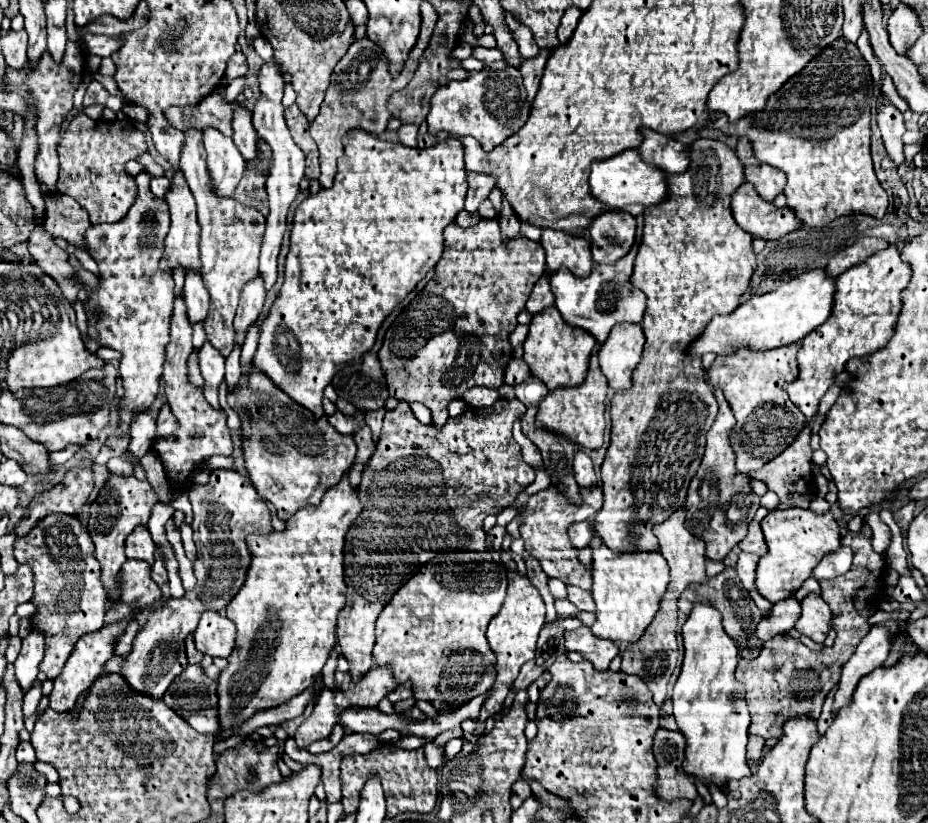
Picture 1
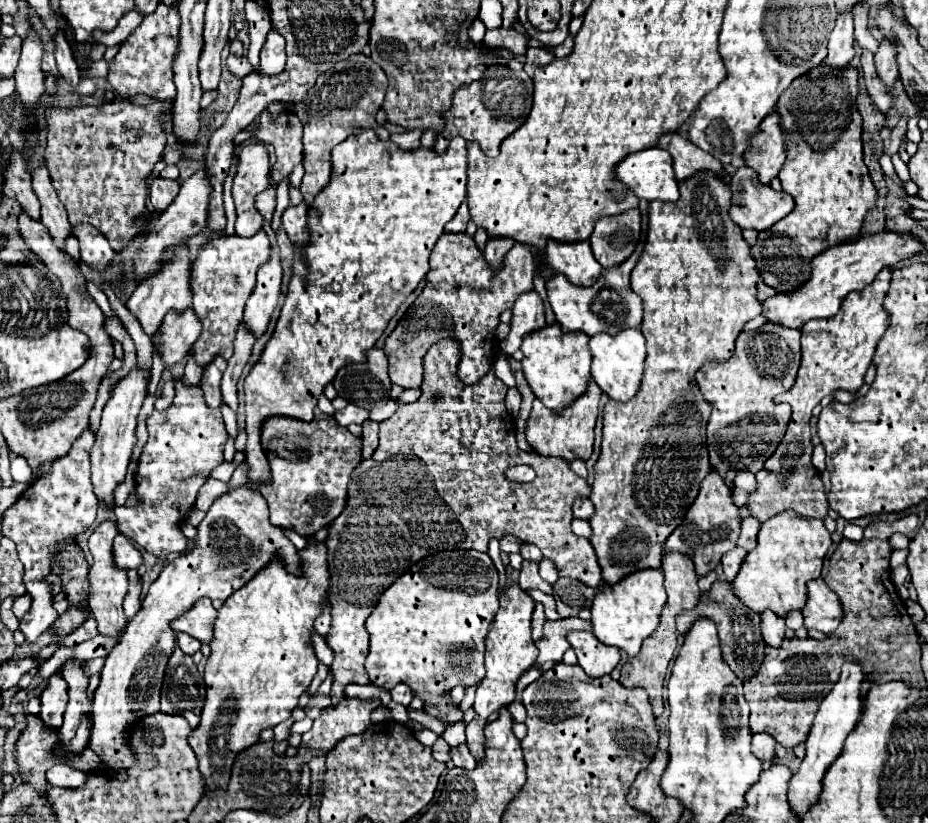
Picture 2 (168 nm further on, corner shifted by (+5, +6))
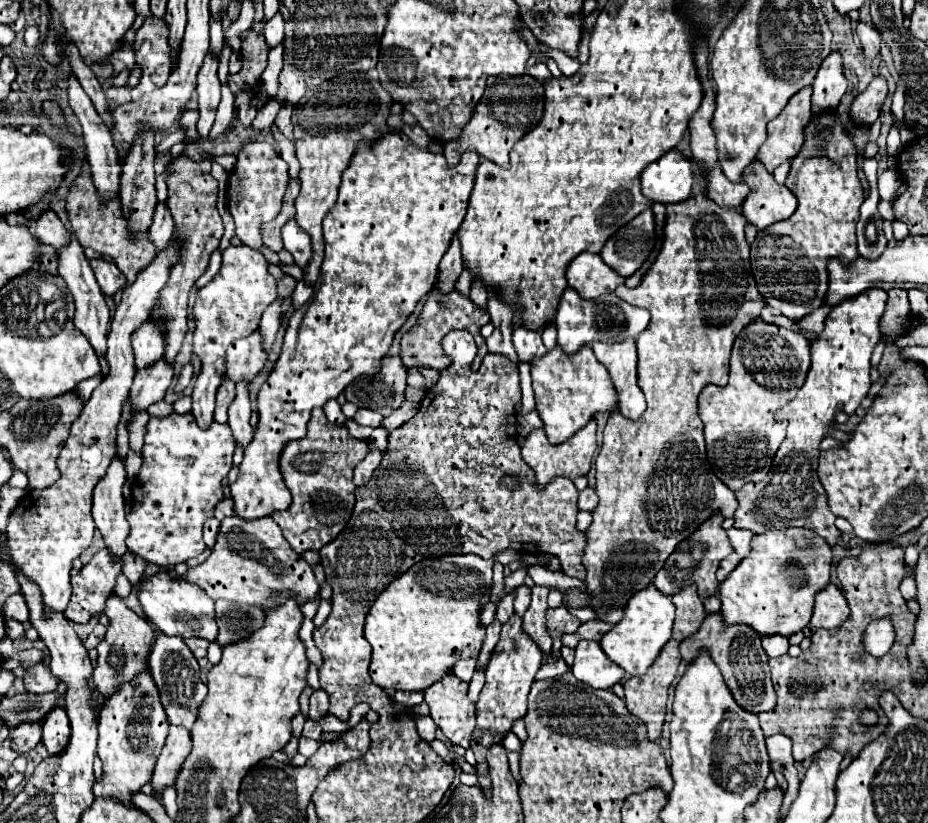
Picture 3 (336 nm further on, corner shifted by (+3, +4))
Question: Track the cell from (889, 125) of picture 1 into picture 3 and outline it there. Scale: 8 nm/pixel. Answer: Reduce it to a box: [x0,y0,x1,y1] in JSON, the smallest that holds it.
[857,22,881,60]

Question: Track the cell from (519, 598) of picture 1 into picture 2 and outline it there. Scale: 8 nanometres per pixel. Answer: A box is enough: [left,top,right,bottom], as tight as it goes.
[467,584,537,760]

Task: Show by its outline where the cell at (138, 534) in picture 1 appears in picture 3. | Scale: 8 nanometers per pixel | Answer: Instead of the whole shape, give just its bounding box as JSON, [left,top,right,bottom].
[65,550,123,622]

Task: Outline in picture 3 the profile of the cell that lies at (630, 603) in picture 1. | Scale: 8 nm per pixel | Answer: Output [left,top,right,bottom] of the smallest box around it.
[601,584,675,676]

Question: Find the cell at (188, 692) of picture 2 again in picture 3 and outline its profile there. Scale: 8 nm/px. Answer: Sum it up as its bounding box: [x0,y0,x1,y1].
[149,634,207,730]

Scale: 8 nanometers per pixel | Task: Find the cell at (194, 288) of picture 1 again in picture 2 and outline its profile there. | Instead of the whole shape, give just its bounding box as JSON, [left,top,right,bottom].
[153,308,201,366]

